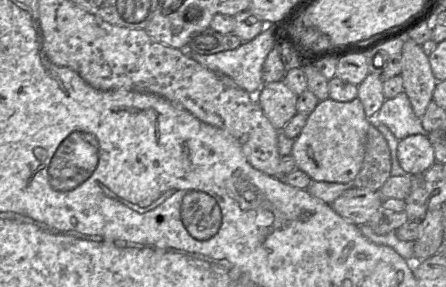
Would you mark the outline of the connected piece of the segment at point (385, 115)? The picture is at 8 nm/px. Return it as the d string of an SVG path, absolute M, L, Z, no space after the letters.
M404 91L394 98L385 99L376 113L376 119L387 126L398 140L409 135L427 136L428 134L422 127L421 118L415 115L410 100Z

